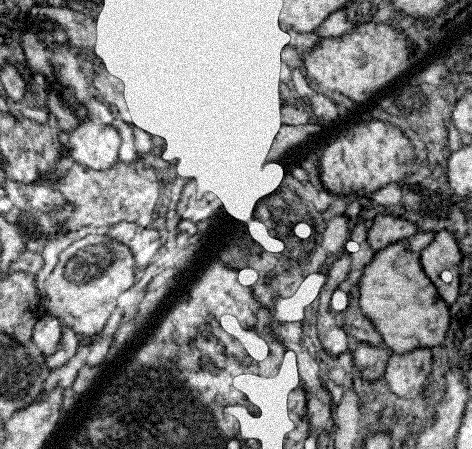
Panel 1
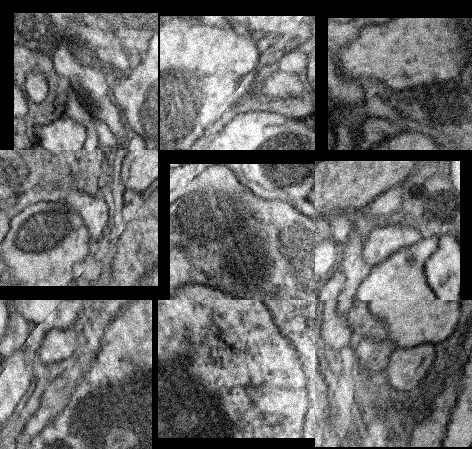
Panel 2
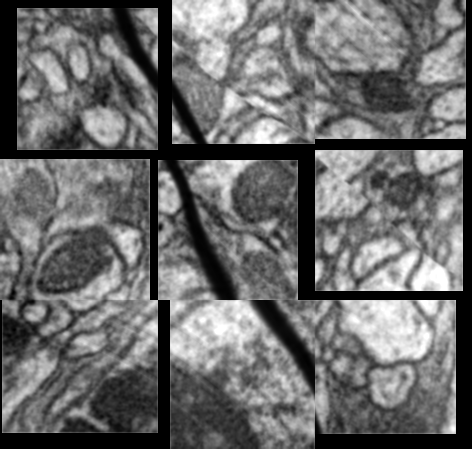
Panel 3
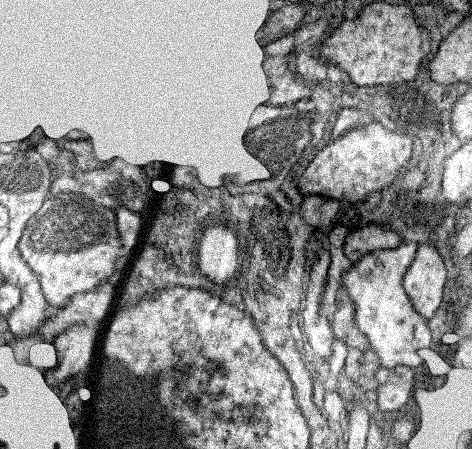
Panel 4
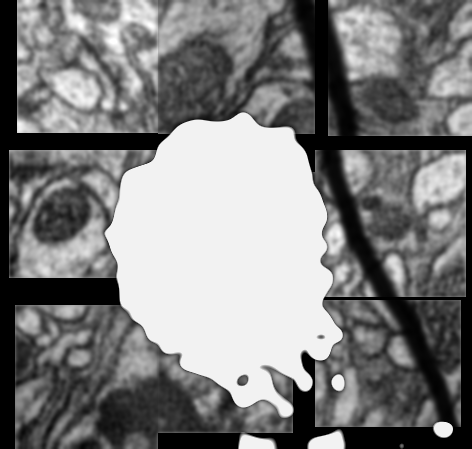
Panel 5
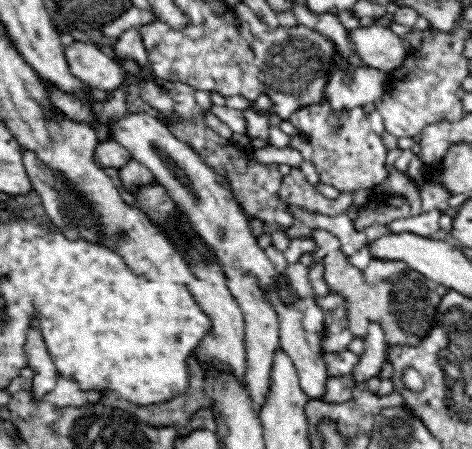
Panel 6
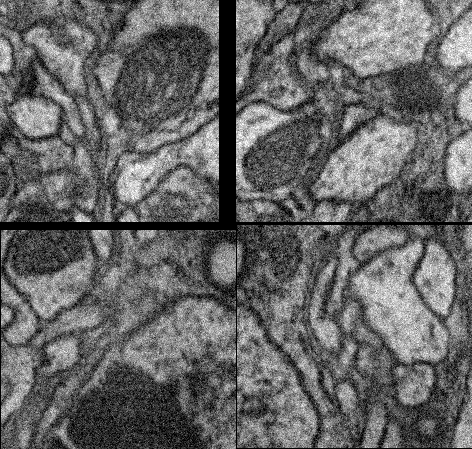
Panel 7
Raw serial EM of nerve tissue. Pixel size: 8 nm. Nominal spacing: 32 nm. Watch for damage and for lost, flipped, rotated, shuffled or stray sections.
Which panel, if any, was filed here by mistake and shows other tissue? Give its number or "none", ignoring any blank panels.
6

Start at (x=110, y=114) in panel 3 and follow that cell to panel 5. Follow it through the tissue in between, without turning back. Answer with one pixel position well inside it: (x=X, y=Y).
(x=76, y=88)

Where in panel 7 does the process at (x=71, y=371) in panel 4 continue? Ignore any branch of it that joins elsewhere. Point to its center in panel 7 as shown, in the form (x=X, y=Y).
(x=61, y=355)

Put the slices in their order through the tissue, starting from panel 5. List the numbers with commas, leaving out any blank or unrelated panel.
5, 1, 2, 3, 7, 4

